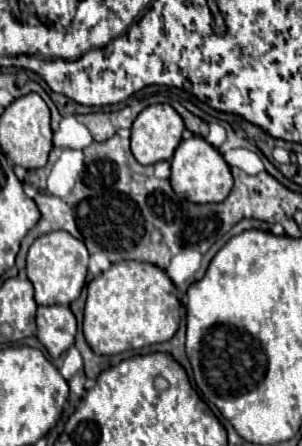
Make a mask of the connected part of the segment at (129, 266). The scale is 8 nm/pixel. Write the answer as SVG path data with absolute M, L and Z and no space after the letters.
M89 251L89 256L89 272L98 277L88 283L82 327L86 343L96 355L116 355L174 337L180 323L180 301L176 287L160 267L142 261L120 261L111 267L106 253Z

